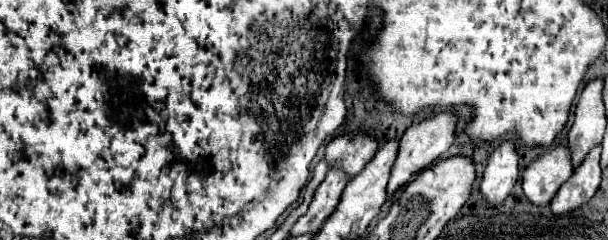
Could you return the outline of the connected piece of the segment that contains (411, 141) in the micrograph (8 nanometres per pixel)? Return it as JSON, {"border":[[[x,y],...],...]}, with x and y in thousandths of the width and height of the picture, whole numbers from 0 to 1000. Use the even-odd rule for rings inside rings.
{"border":[[[724,467],[714,492],[694,500],[691,517],[678,517],[664,550],[664,567],[658,575],[658,625],[655,625],[655,658],[645,692],[645,725],[641,725],[641,758],[638,758],[638,808],[645,817],[664,767],[678,758],[684,742],[684,725],[701,708],[717,658],[724,658],[743,608],[747,542],[750,542],[750,492],[743,467]]]}

